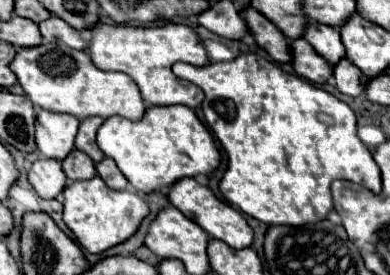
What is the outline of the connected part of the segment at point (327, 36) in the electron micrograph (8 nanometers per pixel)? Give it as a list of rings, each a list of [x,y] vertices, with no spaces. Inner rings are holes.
[[[309,23],[307,31],[303,35],[321,57],[325,57],[331,65],[345,59],[345,45],[341,41],[341,35],[335,27],[325,27],[321,23]]]

